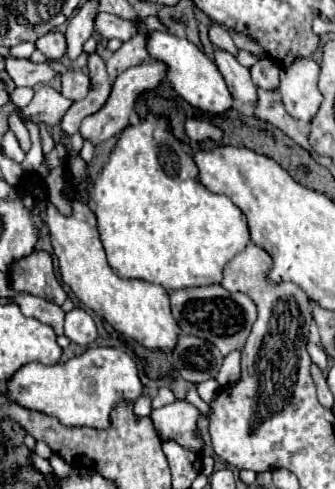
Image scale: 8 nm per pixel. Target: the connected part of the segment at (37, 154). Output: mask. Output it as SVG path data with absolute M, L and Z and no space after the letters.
M26 122L28 130L30 130L30 138L32 138L32 148L28 150L24 162L22 162L22 168L26 172L36 172L36 168L42 164L44 160L44 152L42 152L42 142L40 142L40 132L38 132L38 126L32 124L32 122Z

